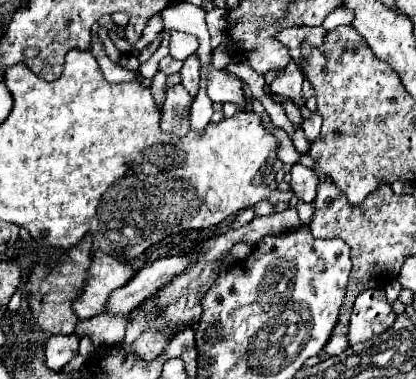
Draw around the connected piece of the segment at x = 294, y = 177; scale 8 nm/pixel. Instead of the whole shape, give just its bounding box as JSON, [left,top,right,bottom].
[290,164,318,202]

